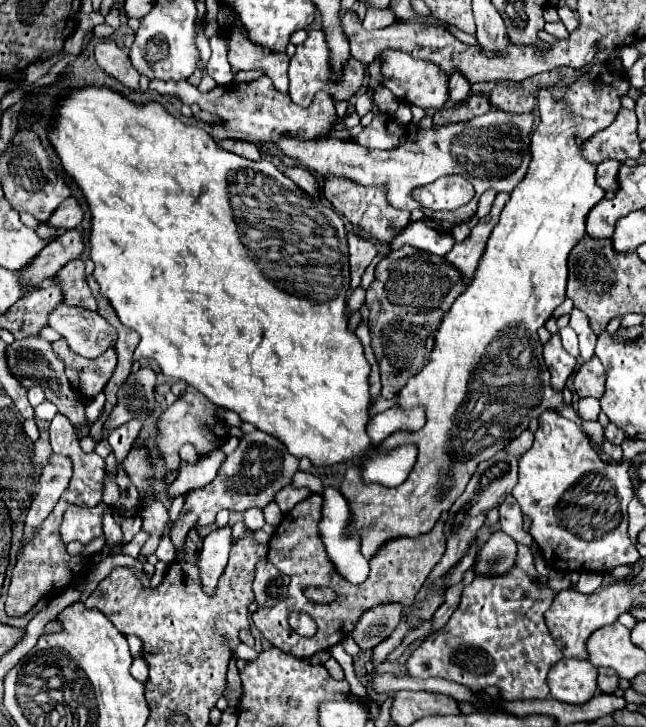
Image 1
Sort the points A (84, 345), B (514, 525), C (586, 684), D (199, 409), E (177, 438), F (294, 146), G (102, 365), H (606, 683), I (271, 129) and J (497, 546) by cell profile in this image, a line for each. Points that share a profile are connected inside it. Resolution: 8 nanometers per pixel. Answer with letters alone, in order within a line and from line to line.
A
B
C
D E
F
G
H
I
J

